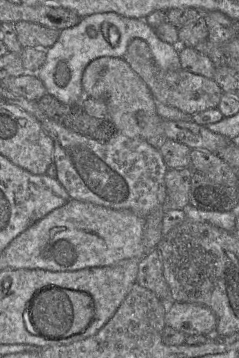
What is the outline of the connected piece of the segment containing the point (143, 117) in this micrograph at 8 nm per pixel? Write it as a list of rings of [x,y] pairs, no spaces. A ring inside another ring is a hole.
[[[104,56],[91,61],[83,73],[82,88],[87,97],[106,102],[108,119],[117,132],[128,137],[141,138],[157,148],[167,139],[162,119],[157,114],[155,99],[142,78],[123,58]]]

